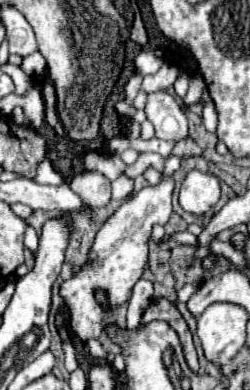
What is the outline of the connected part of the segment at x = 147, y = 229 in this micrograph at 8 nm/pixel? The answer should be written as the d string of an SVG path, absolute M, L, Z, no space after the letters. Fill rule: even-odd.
M164 178L158 186L148 188L148 190L140 190L134 192L106 222L104 226L98 230L94 244L88 250L88 262L68 280L64 280L60 284L60 296L70 312L70 330L86 344L88 340L98 340L104 332L104 320L108 316L112 316L120 304L128 302L132 296L132 286L136 284L136 280L142 278L146 262L148 262L148 240L152 236L152 226L154 224L166 224L170 214L172 214L172 190L174 190L174 180L172 178ZM96 292L104 292L106 294L106 302L100 304L96 302Z

